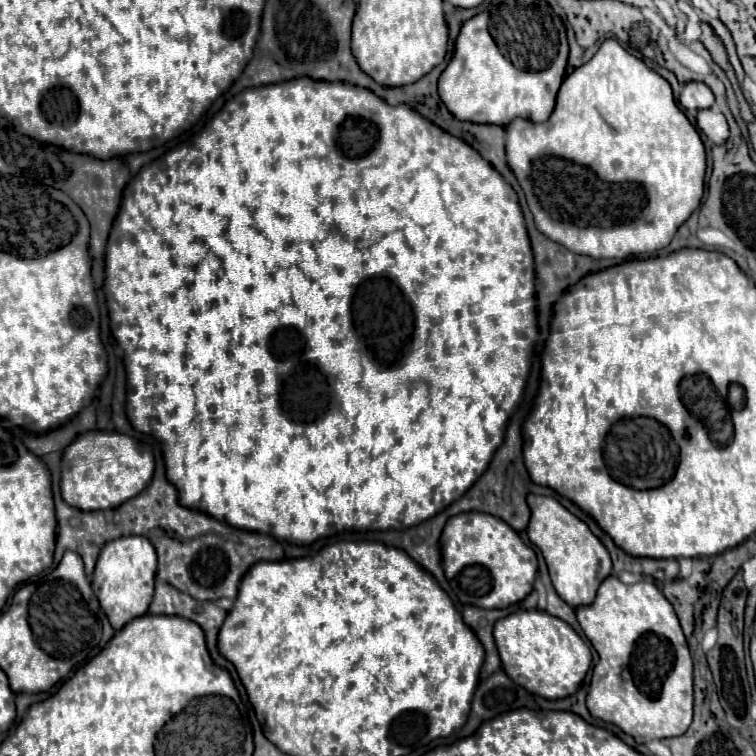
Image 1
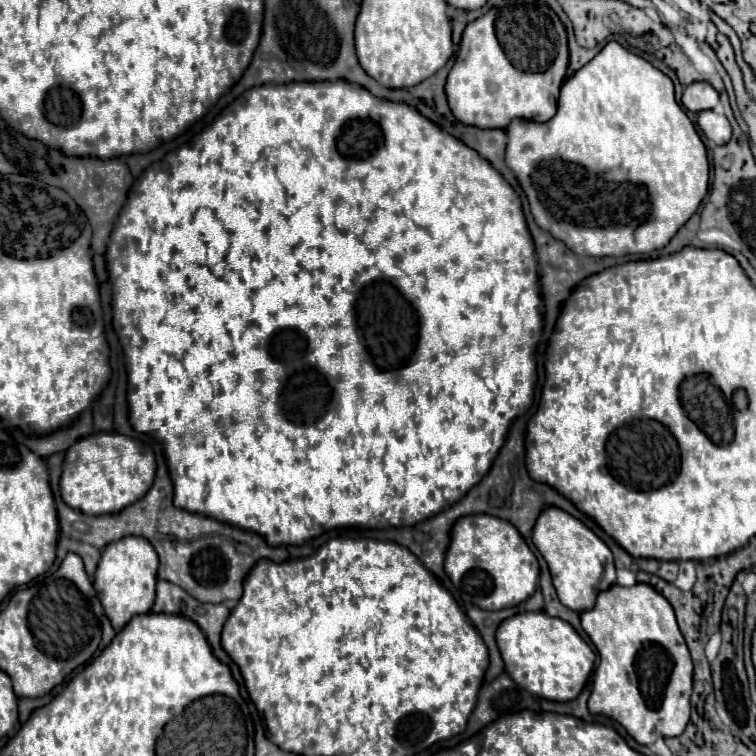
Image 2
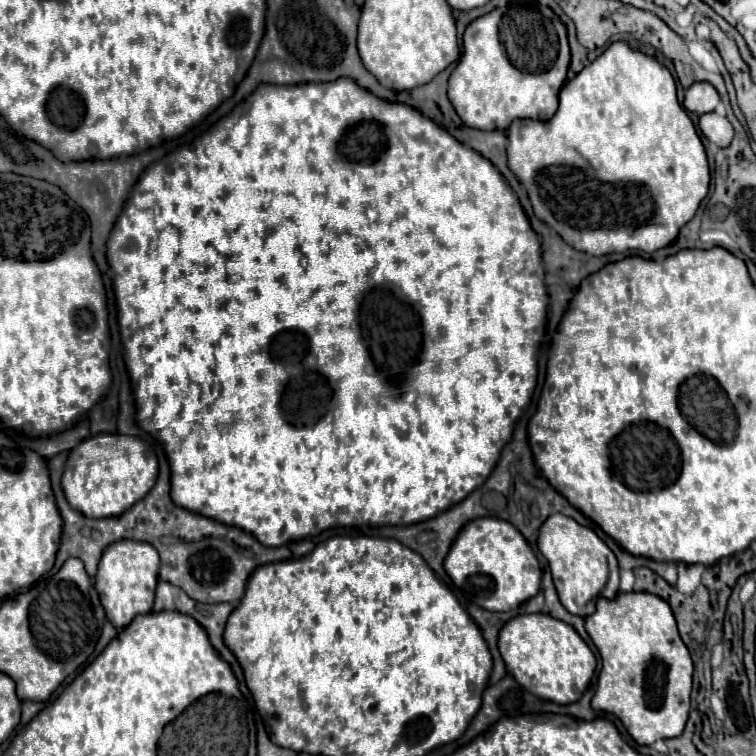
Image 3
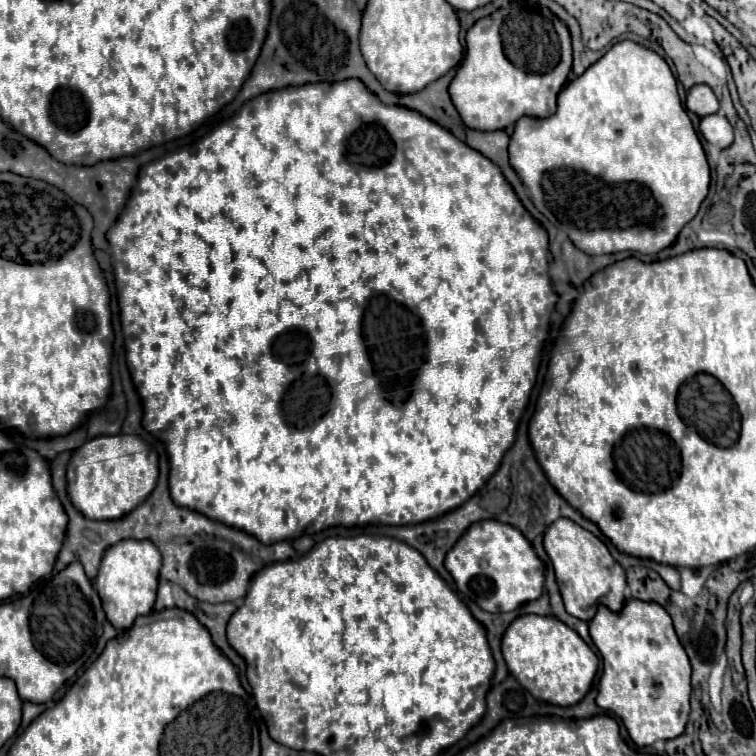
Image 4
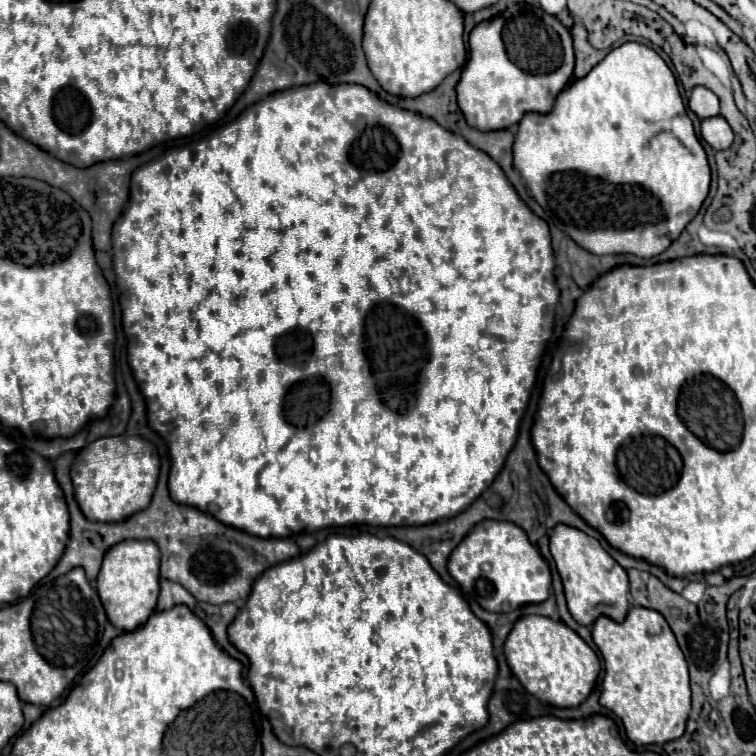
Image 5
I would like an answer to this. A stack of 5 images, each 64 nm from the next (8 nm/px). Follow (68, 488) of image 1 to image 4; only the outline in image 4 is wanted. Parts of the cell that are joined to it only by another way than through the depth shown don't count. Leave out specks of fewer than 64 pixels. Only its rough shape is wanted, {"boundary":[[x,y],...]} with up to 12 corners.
{"boundary":[[132,434],[98,436],[68,464],[90,520],[118,520],[158,480],[158,454]]}

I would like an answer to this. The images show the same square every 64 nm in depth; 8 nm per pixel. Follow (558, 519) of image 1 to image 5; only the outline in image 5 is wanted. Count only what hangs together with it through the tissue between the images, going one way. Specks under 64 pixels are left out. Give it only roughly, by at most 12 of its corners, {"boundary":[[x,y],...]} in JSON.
{"boundary":[[560,524],[550,552],[578,624],[624,622],[626,570]]}

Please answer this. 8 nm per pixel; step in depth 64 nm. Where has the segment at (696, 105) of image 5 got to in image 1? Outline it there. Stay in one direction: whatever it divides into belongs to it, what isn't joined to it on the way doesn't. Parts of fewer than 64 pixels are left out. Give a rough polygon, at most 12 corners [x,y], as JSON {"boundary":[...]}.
{"boundary":[[688,82],[680,94],[686,110],[712,108],[716,98],[704,82]]}

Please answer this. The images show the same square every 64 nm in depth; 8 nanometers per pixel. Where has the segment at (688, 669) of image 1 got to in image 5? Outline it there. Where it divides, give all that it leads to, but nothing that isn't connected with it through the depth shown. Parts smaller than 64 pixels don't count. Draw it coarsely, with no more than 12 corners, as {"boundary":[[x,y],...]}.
{"boundary":[[662,614],[600,616],[600,704],[636,746],[680,738],[688,666]]}

